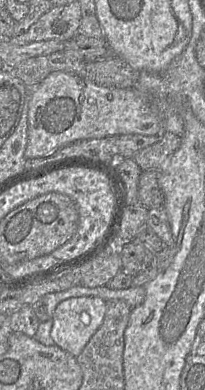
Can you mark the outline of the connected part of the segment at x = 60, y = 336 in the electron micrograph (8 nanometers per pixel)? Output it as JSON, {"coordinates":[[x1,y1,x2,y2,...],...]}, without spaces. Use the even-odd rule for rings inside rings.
{"coordinates":[[94,296,61,301,53,313,51,337,54,344,77,357,102,325,106,301]]}

